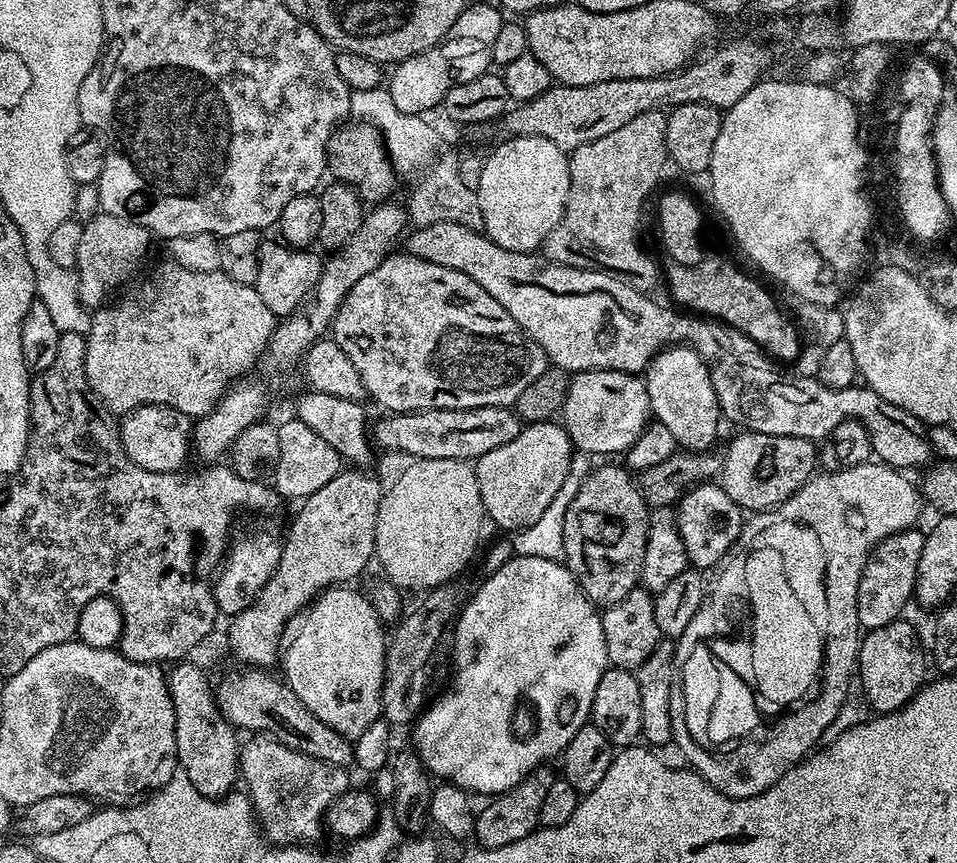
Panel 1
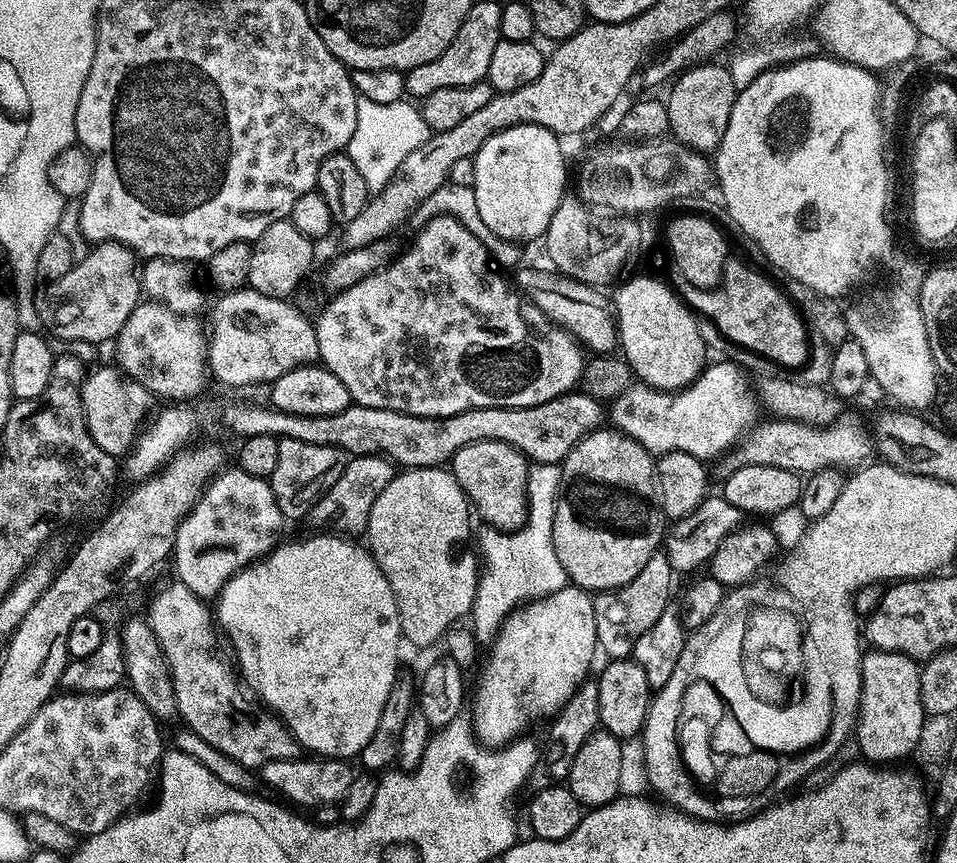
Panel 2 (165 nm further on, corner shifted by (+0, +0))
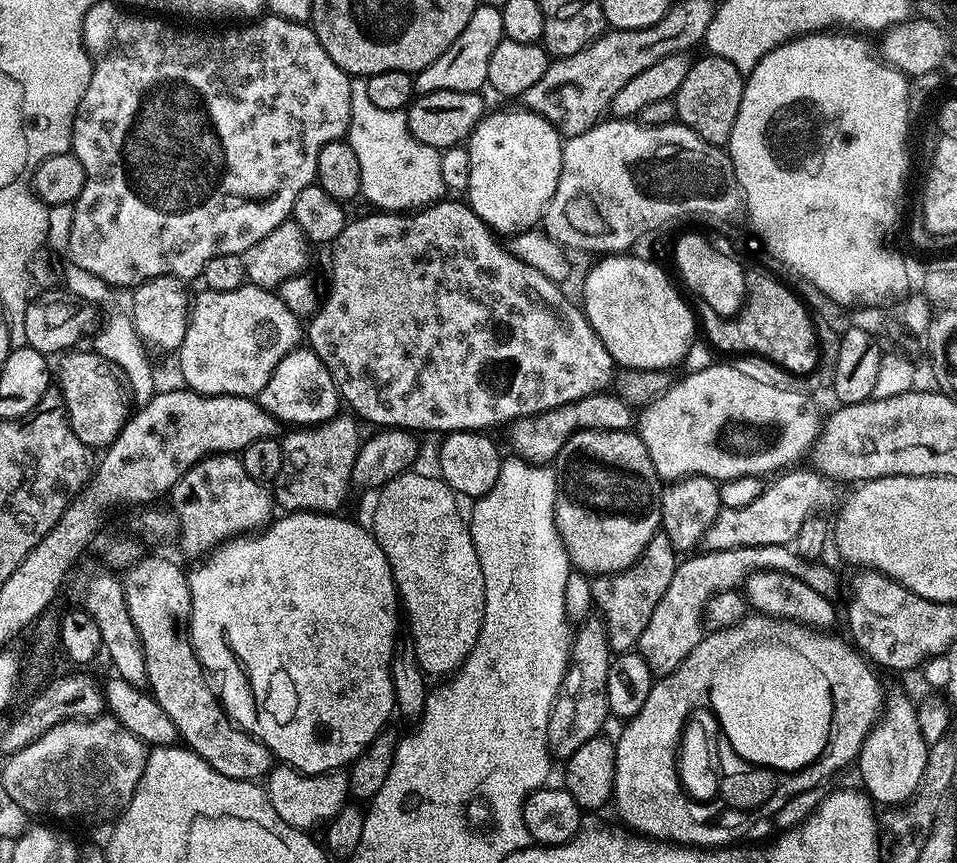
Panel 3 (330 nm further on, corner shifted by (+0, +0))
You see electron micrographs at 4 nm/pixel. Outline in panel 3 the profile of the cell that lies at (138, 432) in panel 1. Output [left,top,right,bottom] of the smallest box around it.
[54,350,129,450]

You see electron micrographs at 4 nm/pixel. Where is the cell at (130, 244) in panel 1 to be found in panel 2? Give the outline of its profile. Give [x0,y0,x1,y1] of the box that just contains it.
[39,240,142,344]

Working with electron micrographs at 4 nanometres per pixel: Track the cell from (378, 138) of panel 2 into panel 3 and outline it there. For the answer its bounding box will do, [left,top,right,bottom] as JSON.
[346,78,441,214]

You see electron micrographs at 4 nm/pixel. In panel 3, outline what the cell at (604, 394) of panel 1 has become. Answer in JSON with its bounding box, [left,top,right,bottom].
[642,363,822,482]

